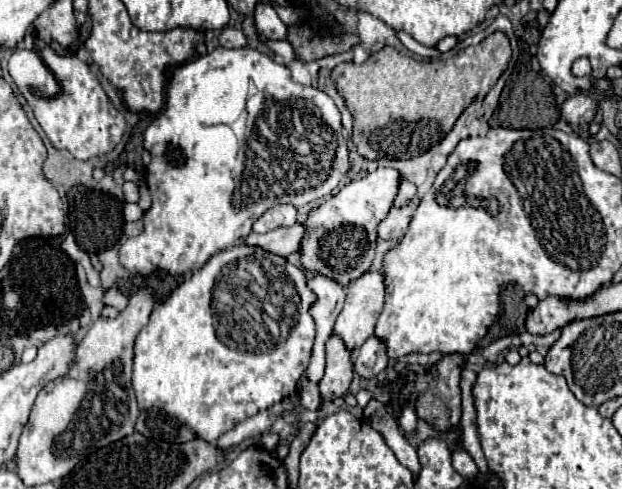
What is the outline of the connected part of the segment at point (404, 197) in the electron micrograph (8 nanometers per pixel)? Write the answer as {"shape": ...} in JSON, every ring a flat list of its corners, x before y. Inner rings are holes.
{"shape":[[401,180,399,192,397,192,397,196,395,196,395,208,397,208,397,206,405,206,405,202,409,202,409,198,413,198,413,196,417,196,415,184,411,184,409,180]]}

